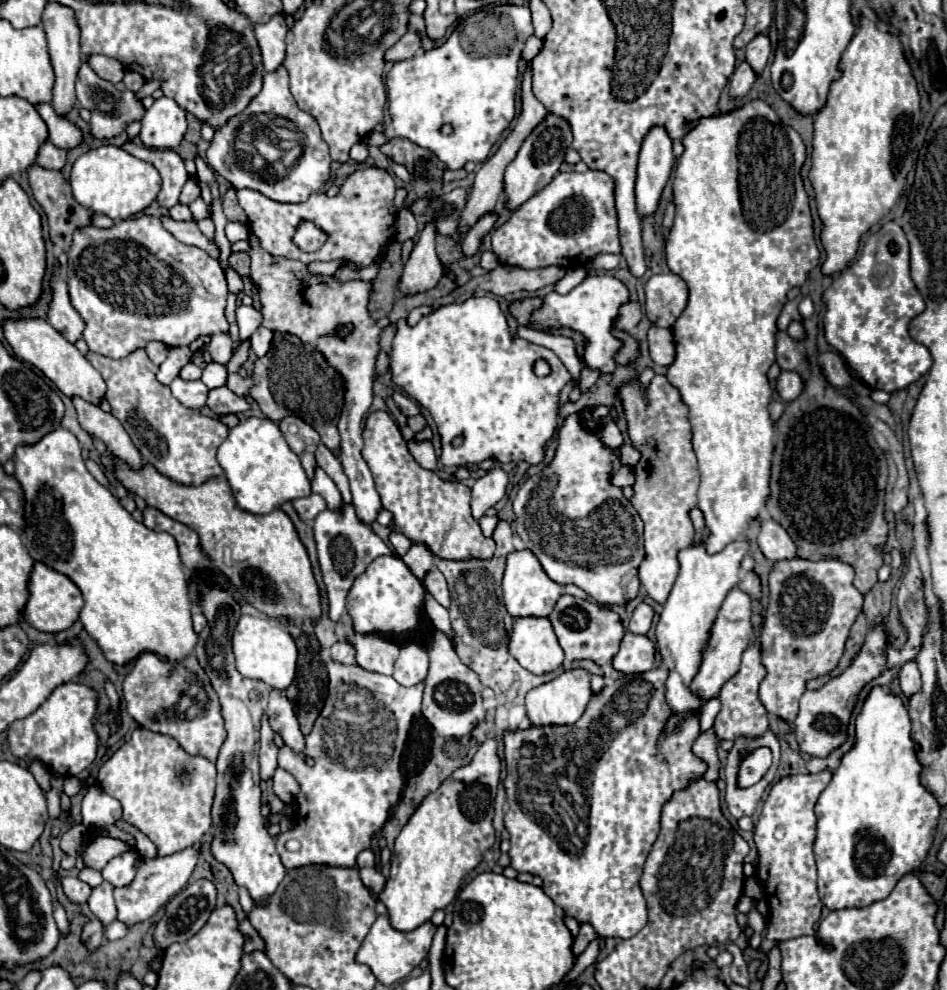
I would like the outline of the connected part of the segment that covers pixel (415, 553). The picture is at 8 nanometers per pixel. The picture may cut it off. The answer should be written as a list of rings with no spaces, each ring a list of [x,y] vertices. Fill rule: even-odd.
[[[412,542],[410,550],[402,556],[402,560],[412,570],[412,574],[422,580],[422,576],[430,570],[430,566],[436,560],[436,556],[428,554],[428,550],[424,550],[424,546],[420,546],[420,542]]]

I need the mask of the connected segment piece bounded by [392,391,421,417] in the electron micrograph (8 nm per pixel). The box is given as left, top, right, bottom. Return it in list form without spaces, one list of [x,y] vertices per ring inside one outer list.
[[[395,391],[392,399],[399,408],[399,410],[407,417],[421,414],[421,410],[408,396]]]

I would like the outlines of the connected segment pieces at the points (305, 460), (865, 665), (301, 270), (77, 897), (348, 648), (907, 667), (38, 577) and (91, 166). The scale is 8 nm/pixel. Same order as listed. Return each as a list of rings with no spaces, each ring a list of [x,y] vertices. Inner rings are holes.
[[[296,416],[284,418],[280,422],[280,430],[282,430],[290,450],[298,454],[308,478],[312,478],[314,468],[316,468],[314,452],[316,452],[316,446],[320,444],[320,434],[310,424],[306,424],[302,418],[296,418]]]
[[[880,626],[870,628],[870,634],[866,636],[864,648],[860,650],[856,660],[850,664],[850,668],[844,674],[832,678],[828,684],[824,684],[818,690],[804,692],[804,696],[800,700],[800,712],[794,720],[794,734],[796,734],[798,746],[802,752],[806,752],[810,756],[826,758],[844,740],[844,732],[846,732],[852,708],[856,704],[858,692],[864,688],[866,682],[876,678],[886,668],[886,658],[882,656],[884,646],[886,646],[884,628],[880,628]]]
[[[250,234],[252,244],[252,268],[250,278],[256,280],[260,290],[262,302],[262,326],[282,334],[296,334],[304,344],[310,344],[314,350],[320,350],[328,364],[340,374],[344,382],[344,406],[340,412],[338,432],[340,432],[340,462],[344,472],[350,480],[352,502],[356,506],[356,516],[362,524],[372,526],[382,510],[380,496],[374,488],[372,472],[362,458],[362,418],[366,416],[372,404],[372,382],[374,382],[374,368],[376,356],[380,352],[378,338],[382,328],[372,320],[366,304],[370,294],[370,282],[336,282],[332,276],[312,276],[302,262],[274,258],[272,254],[264,252],[254,234]],[[338,324],[354,324],[354,332],[340,340],[334,330]]]
[[[70,876],[62,878],[62,890],[72,904],[84,904],[92,892],[88,884],[84,884],[78,878],[70,878]]]
[[[344,640],[336,642],[336,644],[330,648],[330,658],[332,658],[334,662],[340,662],[340,664],[354,664],[354,662],[356,662],[356,660],[354,660],[354,648],[352,648],[352,644],[348,644],[348,642],[344,642]]]
[[[914,660],[906,662],[902,668],[900,668],[900,686],[902,686],[902,692],[910,698],[914,692],[920,690],[922,682],[920,682],[920,672],[918,672],[918,666]]]
[[[36,562],[32,576],[30,576],[30,600],[24,608],[24,618],[38,628],[40,632],[56,634],[60,630],[68,630],[76,620],[78,612],[82,608],[82,594],[80,588],[64,574],[52,570],[50,566],[44,566],[44,562]]]
[[[100,146],[82,154],[70,172],[72,192],[78,204],[112,220],[126,220],[148,208],[160,192],[160,172],[144,160],[134,158],[118,146]]]

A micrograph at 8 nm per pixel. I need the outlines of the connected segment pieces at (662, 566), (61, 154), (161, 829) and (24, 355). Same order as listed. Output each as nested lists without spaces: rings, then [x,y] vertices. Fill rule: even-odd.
[[[654,376],[646,394],[640,390],[638,380],[624,384],[620,398],[632,446],[642,452],[642,460],[634,466],[636,484],[630,500],[644,520],[646,558],[640,564],[640,582],[654,602],[664,604],[678,576],[676,554],[694,542],[694,526],[688,512],[696,504],[700,474],[690,442],[690,424],[686,420],[686,406],[666,376]]]
[[[44,142],[38,152],[36,164],[42,168],[48,168],[48,170],[62,170],[66,164],[66,150],[52,146],[52,142]]]
[[[136,728],[132,732],[132,738],[124,742],[100,766],[98,784],[106,794],[122,804],[122,818],[134,824],[156,844],[158,856],[168,856],[196,844],[212,824],[210,808],[216,792],[216,764],[208,762],[206,758],[188,754],[174,738],[168,738],[168,734],[156,734],[152,730]]]
[[[32,318],[32,320],[6,320],[4,322],[4,336],[8,340],[8,344],[12,346],[14,354],[26,362],[30,362],[32,366],[36,366],[38,370],[42,370],[54,384],[56,388],[66,394],[68,398],[72,396],[80,396],[86,402],[92,402],[96,406],[100,406],[100,402],[104,400],[104,390],[106,390],[106,382],[100,376],[100,372],[88,362],[86,356],[80,354],[80,350],[70,344],[60,332],[56,332],[46,320],[42,318]]]

